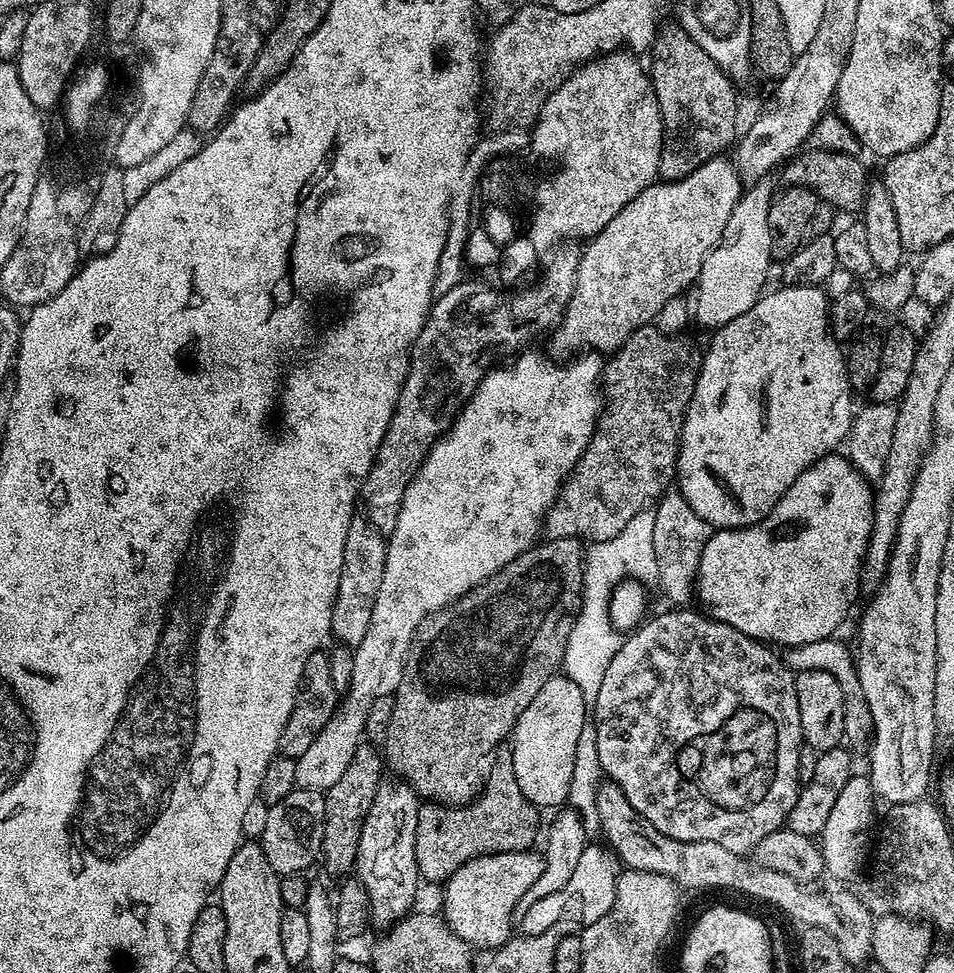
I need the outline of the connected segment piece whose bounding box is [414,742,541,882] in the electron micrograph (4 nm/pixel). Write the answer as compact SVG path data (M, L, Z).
M505 742L499 744L495 750L494 755L491 757L490 765L492 764L492 769L487 769L486 779L483 781L482 787L480 789L480 795L472 801L471 804L466 804L463 806L449 806L447 804L437 804L435 802L424 802L421 803L418 809L418 826L416 827L416 841L414 842L414 854L416 855L416 865L420 871L421 877L425 881L428 880L440 880L439 882L447 882L452 875L459 870L459 868L466 862L471 860L477 860L480 856L493 856L494 854L502 854L503 852L526 852L533 847L532 844L536 840L536 831L540 828L540 816L538 808L533 805L530 801L523 796L521 787L518 786L517 775L514 774L514 758L512 757L512 745L511 743Z

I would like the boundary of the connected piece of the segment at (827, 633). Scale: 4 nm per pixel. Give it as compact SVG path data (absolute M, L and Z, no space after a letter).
M829 454L798 474L790 490L764 520L746 528L713 531L702 550L695 581L695 595L708 607L707 615L772 646L784 644L794 648L831 637L847 618L862 589L864 555L872 533L873 499L869 481L847 455Z

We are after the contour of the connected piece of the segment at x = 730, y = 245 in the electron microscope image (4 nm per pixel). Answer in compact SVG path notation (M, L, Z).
M777 173L764 175L749 185L731 211L730 219L722 232L722 238L703 260L696 283L699 290L694 316L699 322L715 330L740 317L757 303L772 262L772 230L769 226L769 206L777 195L780 178Z

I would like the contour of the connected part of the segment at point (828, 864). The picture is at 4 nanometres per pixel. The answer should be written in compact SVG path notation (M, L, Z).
M852 775L842 788L820 835L820 852L823 854L825 871L830 876L850 880L857 876L863 864L865 867L872 846L869 828L874 820L874 802L876 795L871 779L867 775Z

